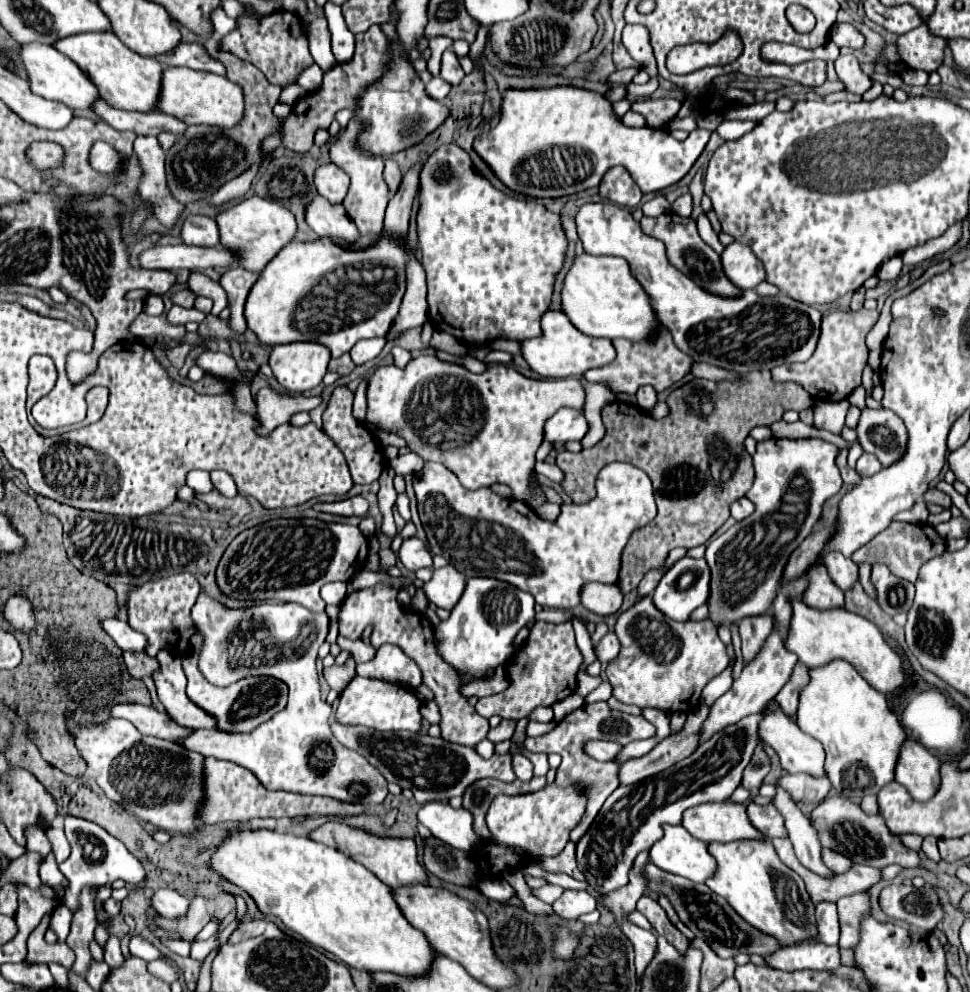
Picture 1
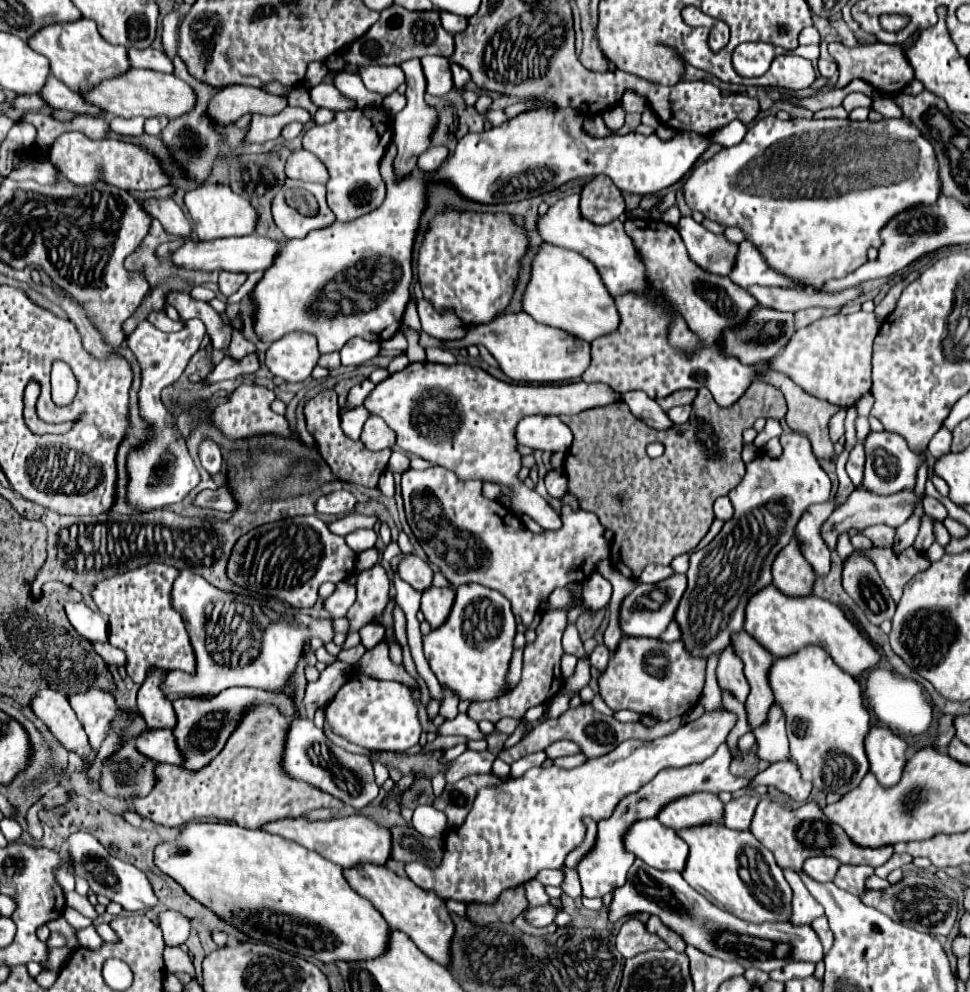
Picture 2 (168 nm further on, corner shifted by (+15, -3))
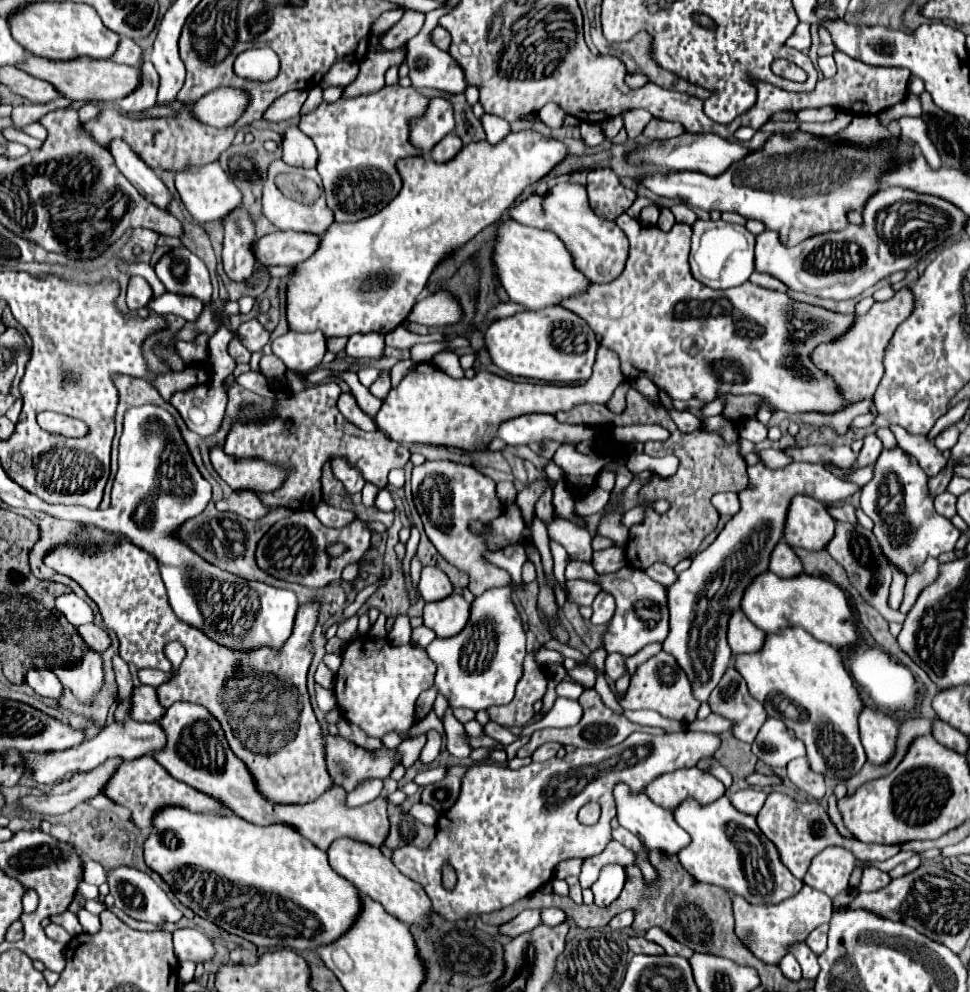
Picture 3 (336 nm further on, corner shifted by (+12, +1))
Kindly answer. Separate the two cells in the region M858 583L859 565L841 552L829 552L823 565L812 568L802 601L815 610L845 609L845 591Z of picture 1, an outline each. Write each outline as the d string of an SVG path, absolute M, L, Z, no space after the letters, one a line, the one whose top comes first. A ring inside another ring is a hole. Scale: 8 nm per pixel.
M829 552L824 555L823 565L832 582L842 592L854 588L859 583L859 565L854 563L851 558L845 558L841 552Z
M824 565L812 568L802 601L815 610L845 609L845 592L832 582Z

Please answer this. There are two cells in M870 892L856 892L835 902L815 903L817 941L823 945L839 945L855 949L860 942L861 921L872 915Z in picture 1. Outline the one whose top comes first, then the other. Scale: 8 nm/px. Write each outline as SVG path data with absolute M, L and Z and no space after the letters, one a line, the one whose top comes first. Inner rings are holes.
M863 890L851 896L843 896L835 904L840 919L839 947L855 949L860 942L861 921L872 915L870 892Z
M835 902L815 903L817 941L823 945L839 945L840 919Z

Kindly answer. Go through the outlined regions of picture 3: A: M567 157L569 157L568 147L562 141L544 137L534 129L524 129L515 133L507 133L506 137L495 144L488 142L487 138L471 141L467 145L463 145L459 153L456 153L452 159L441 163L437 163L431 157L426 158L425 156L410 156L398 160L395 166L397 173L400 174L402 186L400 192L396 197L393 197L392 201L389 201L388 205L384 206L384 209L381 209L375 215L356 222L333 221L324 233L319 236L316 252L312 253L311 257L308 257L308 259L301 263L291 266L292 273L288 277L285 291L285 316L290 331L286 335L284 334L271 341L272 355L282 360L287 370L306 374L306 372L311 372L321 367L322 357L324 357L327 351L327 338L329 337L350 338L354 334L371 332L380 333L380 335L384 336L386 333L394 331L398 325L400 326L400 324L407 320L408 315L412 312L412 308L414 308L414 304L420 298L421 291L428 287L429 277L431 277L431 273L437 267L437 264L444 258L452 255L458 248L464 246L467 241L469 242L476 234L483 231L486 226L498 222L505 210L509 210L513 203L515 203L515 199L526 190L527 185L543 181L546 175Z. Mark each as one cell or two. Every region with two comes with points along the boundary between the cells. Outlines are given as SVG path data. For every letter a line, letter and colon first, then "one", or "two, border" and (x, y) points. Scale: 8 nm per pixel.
A: two, border (290, 331), (318, 329), (327, 337)

